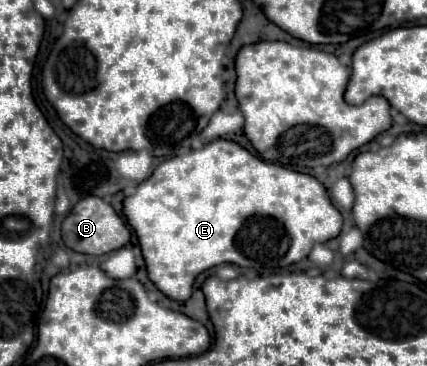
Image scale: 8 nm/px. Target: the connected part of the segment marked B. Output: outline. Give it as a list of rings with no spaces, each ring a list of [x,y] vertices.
[[[95,195],[81,199],[71,209],[71,213],[65,217],[65,221],[61,225],[61,235],[63,235],[63,241],[65,241],[67,247],[71,247],[79,253],[87,253],[87,255],[105,255],[113,249],[121,249],[131,239],[129,227],[115,213],[111,203],[107,203],[107,201],[103,201],[101,197],[95,197]]]

